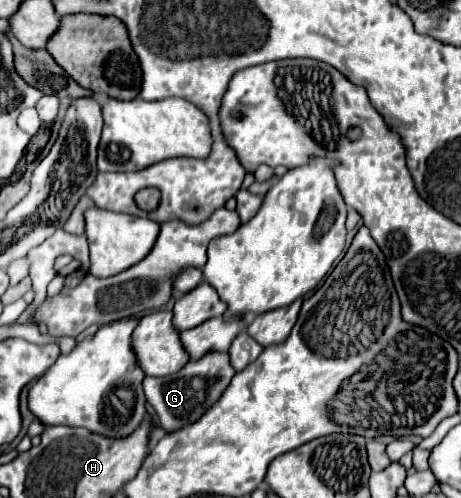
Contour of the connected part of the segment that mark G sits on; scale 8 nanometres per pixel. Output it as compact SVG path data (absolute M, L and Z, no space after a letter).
M206 354L196 362L188 362L180 372L170 374L170 376L146 376L142 380L144 386L144 394L146 400L154 406L156 414L158 414L158 422L162 426L162 430L166 434L176 432L180 428L190 426L192 422L196 422L214 402L218 402L218 398L222 396L222 392L226 390L226 386L230 384L234 376L234 368L230 366L228 354Z

